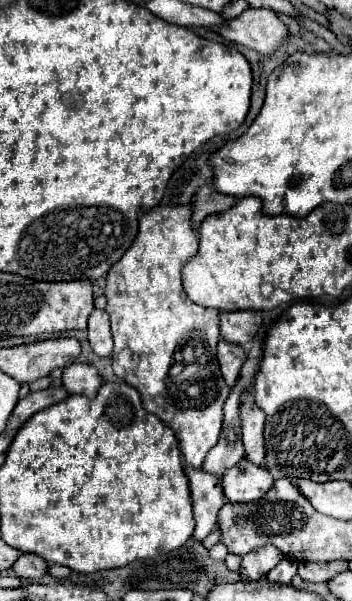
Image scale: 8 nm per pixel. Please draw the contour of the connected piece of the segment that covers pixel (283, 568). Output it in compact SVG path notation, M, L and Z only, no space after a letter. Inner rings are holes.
M283 558L269 574L267 580L279 582L279 584L291 584L291 578L297 574L297 562L291 558Z

